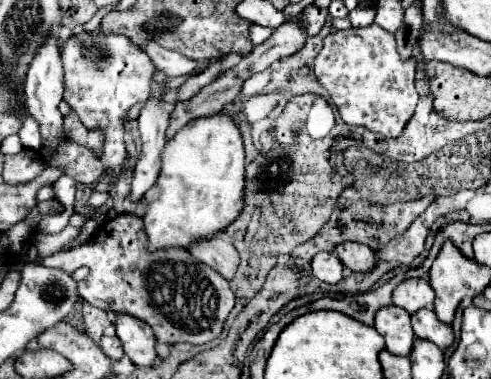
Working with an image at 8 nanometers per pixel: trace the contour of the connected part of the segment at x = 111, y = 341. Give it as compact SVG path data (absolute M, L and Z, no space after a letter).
M104 335L102 341L100 341L100 347L102 347L102 351L104 351L110 359L114 359L114 361L122 359L122 355L124 355L124 351L122 351L122 343L118 341L116 335L114 335L114 337Z

